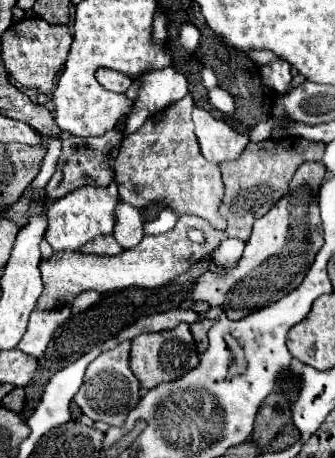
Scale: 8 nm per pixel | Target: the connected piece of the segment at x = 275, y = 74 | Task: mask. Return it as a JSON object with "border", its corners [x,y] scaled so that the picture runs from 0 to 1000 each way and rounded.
{"border":[[[824,131],[806,135],[794,144],[782,144],[782,179],[794,188],[806,188],[824,205],[848,205],[866,192],[872,179],[872,162],[866,162],[866,140],[848,131]]]}

